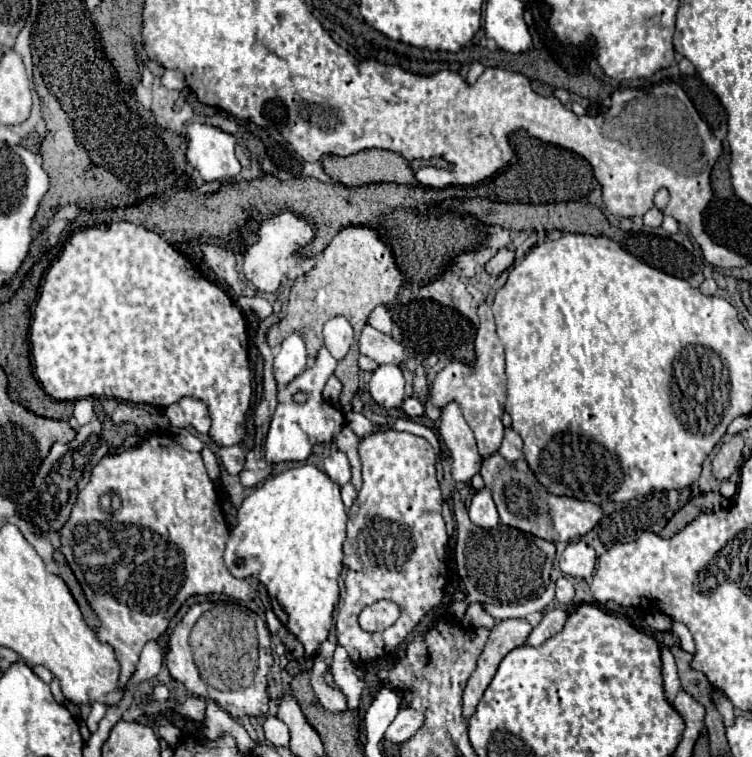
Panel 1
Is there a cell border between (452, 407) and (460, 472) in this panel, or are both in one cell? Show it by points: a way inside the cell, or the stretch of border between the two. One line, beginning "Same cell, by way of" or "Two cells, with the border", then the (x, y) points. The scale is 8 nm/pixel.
Same cell, by way of (455, 445)

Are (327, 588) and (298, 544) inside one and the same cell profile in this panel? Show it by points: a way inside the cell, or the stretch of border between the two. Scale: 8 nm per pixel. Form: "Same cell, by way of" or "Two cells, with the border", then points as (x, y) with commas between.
Same cell, by way of (316, 576)

